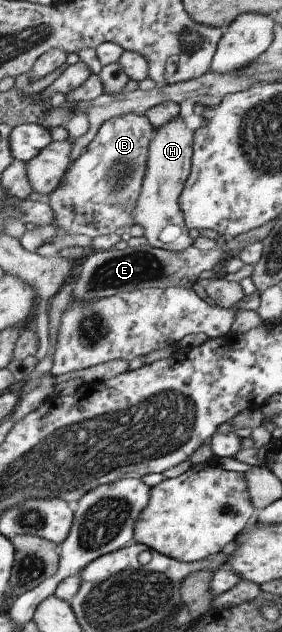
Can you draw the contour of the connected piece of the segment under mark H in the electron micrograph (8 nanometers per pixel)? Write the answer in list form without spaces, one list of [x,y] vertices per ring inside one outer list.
[[[178,114],[167,121],[166,125],[157,128],[151,141],[147,177],[143,183],[143,193],[136,201],[138,205],[134,213],[134,224],[145,230],[143,236],[154,247],[177,252],[194,246],[194,239],[190,237],[179,199],[191,174],[195,132],[186,125],[182,115]]]

